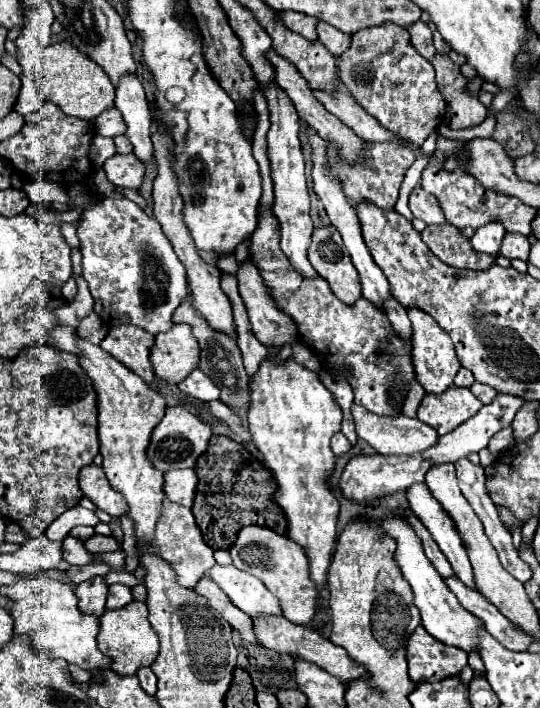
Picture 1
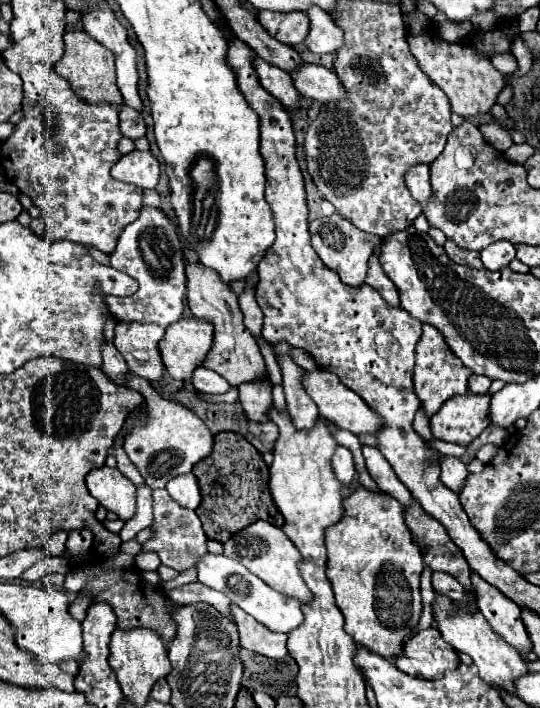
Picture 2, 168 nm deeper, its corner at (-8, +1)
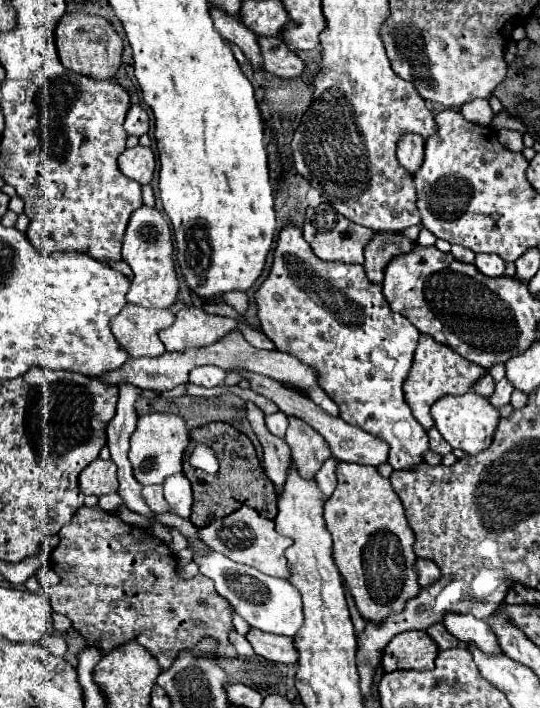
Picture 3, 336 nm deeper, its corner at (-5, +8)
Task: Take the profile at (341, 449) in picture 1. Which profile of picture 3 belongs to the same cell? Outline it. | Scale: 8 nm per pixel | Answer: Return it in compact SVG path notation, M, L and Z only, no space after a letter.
M331 457L331 461L325 461L325 465L321 467L321 471L315 475L315 483L317 487L321 489L323 497L331 497L331 493L335 491L335 485L337 485L337 477L335 477L335 467L337 467L337 459Z

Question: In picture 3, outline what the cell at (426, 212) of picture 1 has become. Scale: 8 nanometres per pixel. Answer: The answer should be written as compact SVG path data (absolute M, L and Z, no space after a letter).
M409 133L409 135L403 135L399 141L397 141L397 161L409 171L409 173L415 173L419 167L421 167L421 161L423 161L423 137L421 135L415 135L415 133Z

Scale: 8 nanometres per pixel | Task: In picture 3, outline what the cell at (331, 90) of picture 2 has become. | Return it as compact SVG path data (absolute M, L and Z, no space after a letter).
M257 37L257 43L261 47L261 67L277 77L297 77L303 71L303 61L295 55L289 53L289 49L283 45L281 39L277 37Z

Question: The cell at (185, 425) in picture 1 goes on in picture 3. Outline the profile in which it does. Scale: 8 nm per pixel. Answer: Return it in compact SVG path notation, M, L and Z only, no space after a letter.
M143 415L137 421L137 429L131 435L129 461L133 465L133 475L141 485L163 483L165 477L181 473L183 451L189 445L189 429L185 421L177 415Z

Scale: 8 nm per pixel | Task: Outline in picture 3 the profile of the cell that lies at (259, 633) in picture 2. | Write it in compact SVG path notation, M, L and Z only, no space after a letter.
M255 629L249 631L247 639L253 645L255 653L265 657L267 661L291 665L291 663L297 663L297 659L299 659L293 639L277 637L273 633L261 633L261 631L255 631Z

